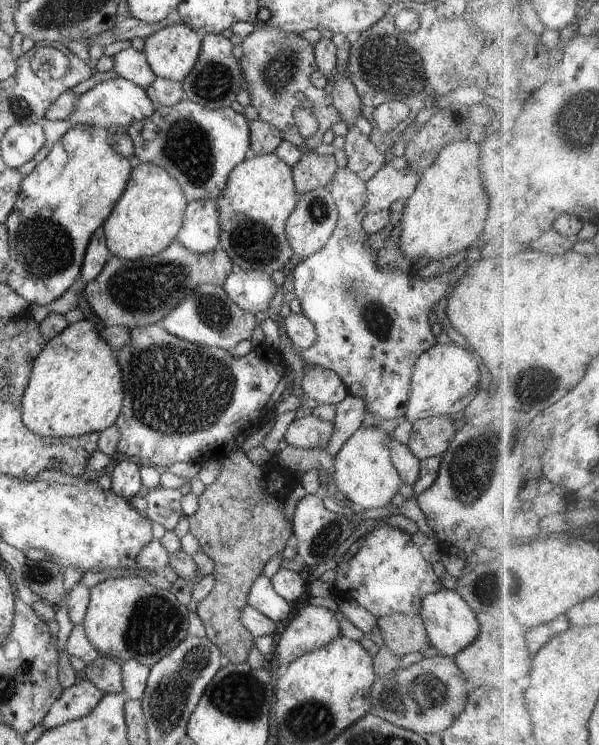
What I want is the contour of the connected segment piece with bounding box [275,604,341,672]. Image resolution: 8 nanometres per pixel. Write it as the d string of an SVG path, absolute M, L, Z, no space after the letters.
M311 604L299 609L277 642L275 656L280 662L281 672L299 656L318 650L341 636L338 613Z

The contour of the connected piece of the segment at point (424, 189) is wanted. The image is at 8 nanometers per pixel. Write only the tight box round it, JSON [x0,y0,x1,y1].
[399,140,490,260]

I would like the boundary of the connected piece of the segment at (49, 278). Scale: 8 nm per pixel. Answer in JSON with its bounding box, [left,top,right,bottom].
[4,125,133,306]

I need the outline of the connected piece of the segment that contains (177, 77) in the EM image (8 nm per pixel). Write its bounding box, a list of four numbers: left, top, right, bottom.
[143,23,201,82]

